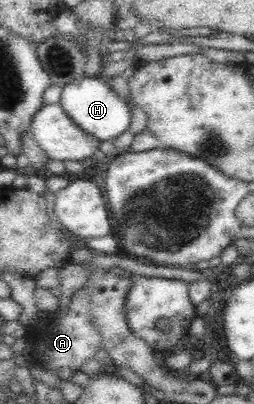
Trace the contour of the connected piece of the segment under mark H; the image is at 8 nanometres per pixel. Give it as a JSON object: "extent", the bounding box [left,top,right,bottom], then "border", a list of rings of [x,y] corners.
{"extent":[59,75,131,141],"border":[[[86,75],[83,79],[73,80],[64,85],[59,104],[73,123],[99,141],[113,141],[130,127],[131,115],[127,102],[97,77]]]}

